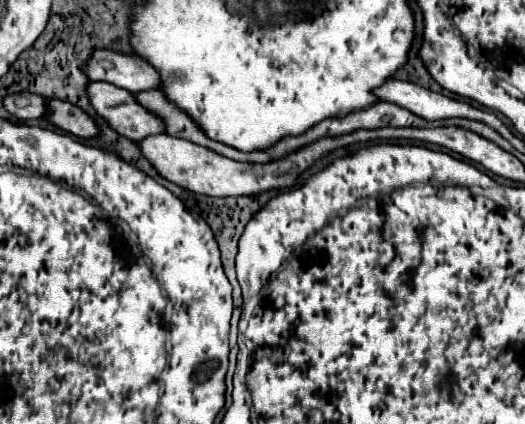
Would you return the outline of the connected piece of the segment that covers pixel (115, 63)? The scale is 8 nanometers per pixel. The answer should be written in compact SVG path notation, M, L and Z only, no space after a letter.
M108 49L94 51L90 59L82 65L82 71L90 81L106 81L130 93L156 89L160 83L158 73L142 59L132 55L120 55Z

